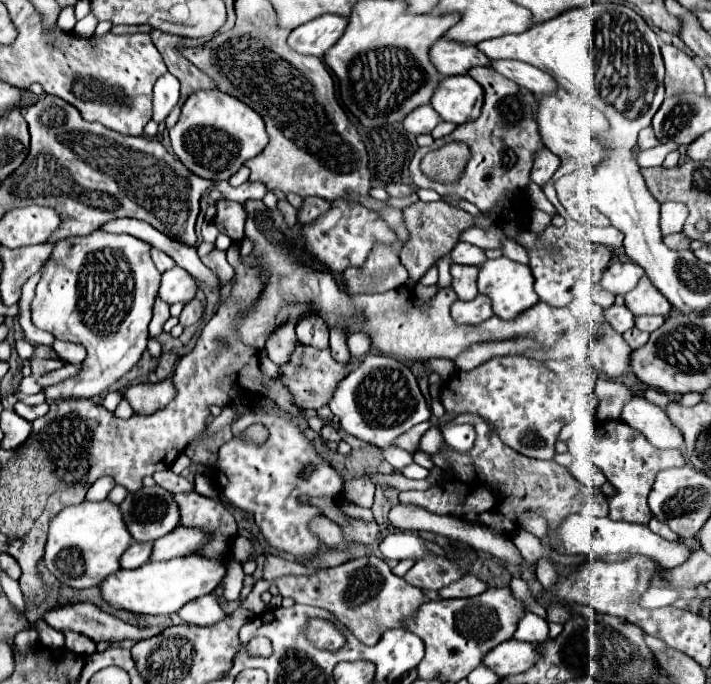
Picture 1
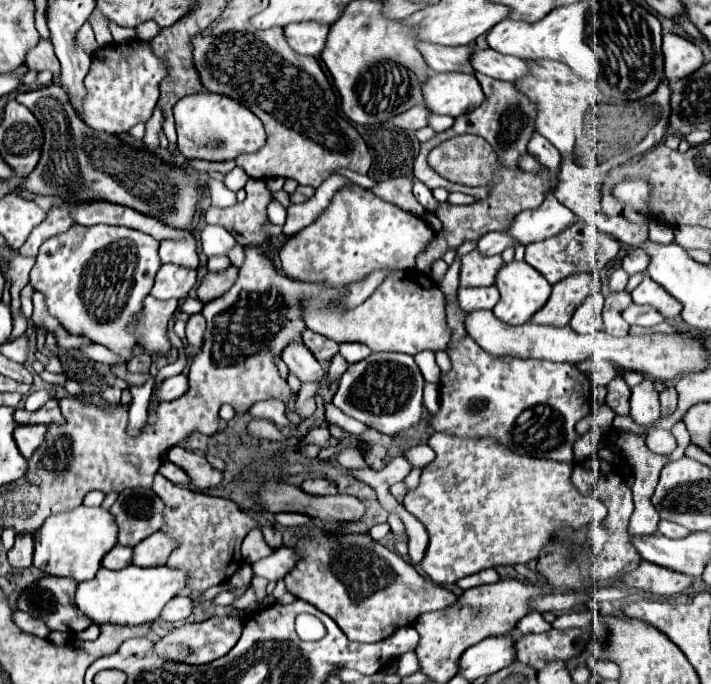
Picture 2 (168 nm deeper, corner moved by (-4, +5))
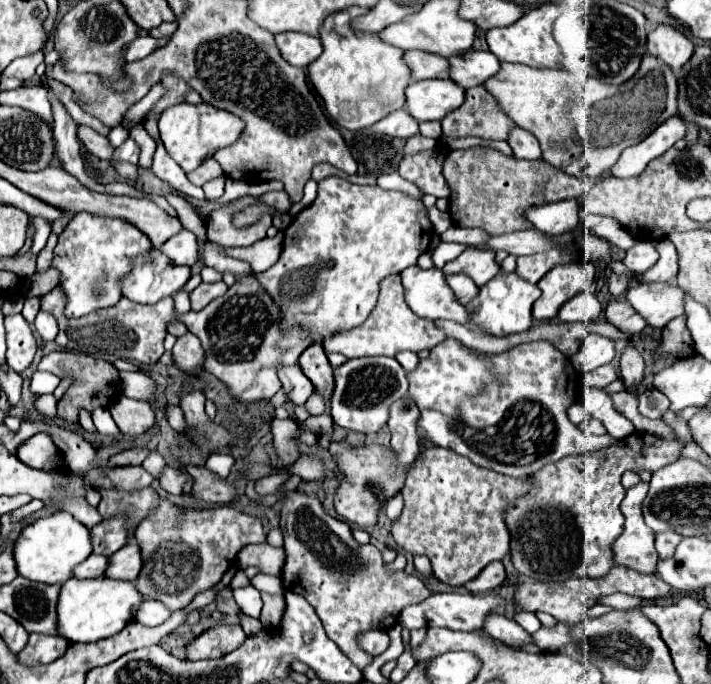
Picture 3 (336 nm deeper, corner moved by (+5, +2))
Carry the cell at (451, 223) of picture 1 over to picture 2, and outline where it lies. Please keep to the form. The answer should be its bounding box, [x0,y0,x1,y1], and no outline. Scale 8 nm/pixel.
[415,134,555,272]

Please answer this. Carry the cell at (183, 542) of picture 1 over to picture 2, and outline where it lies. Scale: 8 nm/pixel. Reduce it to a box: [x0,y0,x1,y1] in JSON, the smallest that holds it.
[133,534,177,566]

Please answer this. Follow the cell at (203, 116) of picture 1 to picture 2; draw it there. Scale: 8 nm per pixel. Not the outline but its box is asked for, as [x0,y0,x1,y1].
[173,92,265,160]

